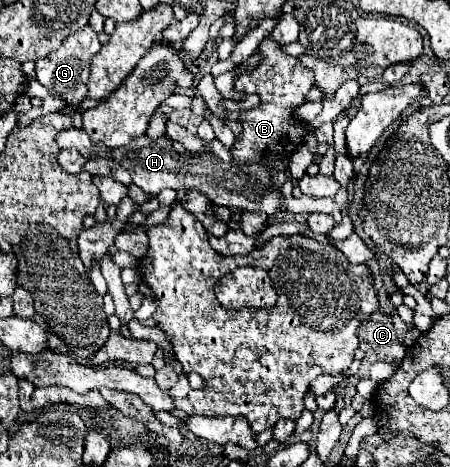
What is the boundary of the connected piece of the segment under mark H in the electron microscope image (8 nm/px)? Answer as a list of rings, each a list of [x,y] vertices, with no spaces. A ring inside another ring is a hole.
[[[360,97],[354,99],[352,103],[352,109],[348,111],[348,115],[344,119],[338,119],[334,121],[334,149],[336,149],[336,169],[334,169],[334,179],[340,183],[340,189],[338,194],[332,198],[313,198],[302,195],[300,199],[286,199],[276,187],[272,187],[272,183],[268,181],[266,177],[266,171],[262,167],[256,167],[256,165],[250,165],[250,167],[244,167],[244,165],[238,165],[238,163],[224,163],[220,161],[216,155],[212,153],[178,153],[166,137],[160,137],[160,139],[148,139],[146,135],[138,137],[134,141],[134,145],[128,145],[128,147],[122,147],[122,149],[114,149],[114,151],[106,151],[106,147],[102,145],[92,145],[86,131],[82,129],[66,129],[66,131],[60,131],[56,135],[56,143],[60,149],[76,149],[80,151],[80,155],[84,157],[90,157],[90,155],[110,155],[112,159],[118,159],[120,163],[128,165],[130,169],[130,175],[132,175],[132,181],[136,185],[140,185],[146,193],[150,195],[158,195],[164,187],[170,187],[174,191],[180,191],[180,189],[198,189],[202,191],[204,195],[208,195],[216,205],[224,205],[224,207],[230,207],[230,209],[240,209],[240,211],[264,211],[266,215],[274,217],[278,213],[324,213],[331,214],[334,210],[343,210],[347,204],[347,187],[348,183],[354,175],[354,167],[350,163],[350,159],[346,159],[346,155],[342,155],[342,135],[344,135],[344,129],[346,129],[346,123],[350,121],[350,117],[354,115],[354,111],[358,109],[358,103],[360,103]]]

